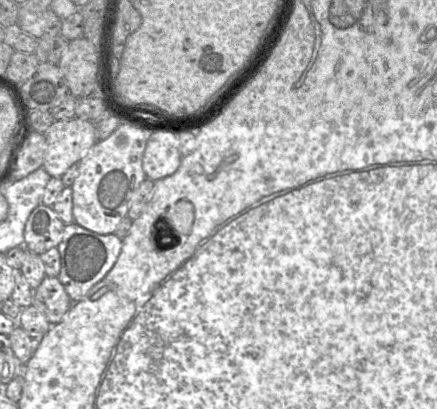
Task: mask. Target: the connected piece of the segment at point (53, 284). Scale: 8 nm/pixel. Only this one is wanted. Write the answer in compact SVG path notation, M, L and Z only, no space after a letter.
M46 276L33 292L32 306L43 312L52 325L60 323L74 303L57 277Z

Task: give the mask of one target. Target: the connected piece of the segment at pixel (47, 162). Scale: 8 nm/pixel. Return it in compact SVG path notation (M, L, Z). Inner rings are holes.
M74 117L55 120L44 133L46 151L43 168L51 177L61 178L98 141L94 122Z

